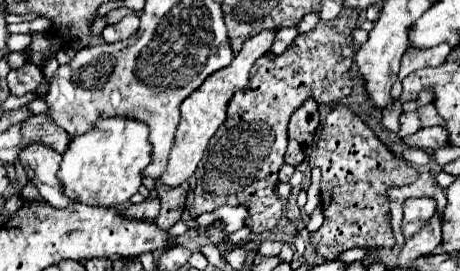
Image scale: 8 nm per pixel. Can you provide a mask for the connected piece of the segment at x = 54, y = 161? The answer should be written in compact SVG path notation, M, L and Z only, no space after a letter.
M29 145L19 153L19 161L25 167L29 181L47 203L53 207L67 207L73 203L63 193L61 181L57 179L57 169L61 165L61 155L57 151L45 145Z

